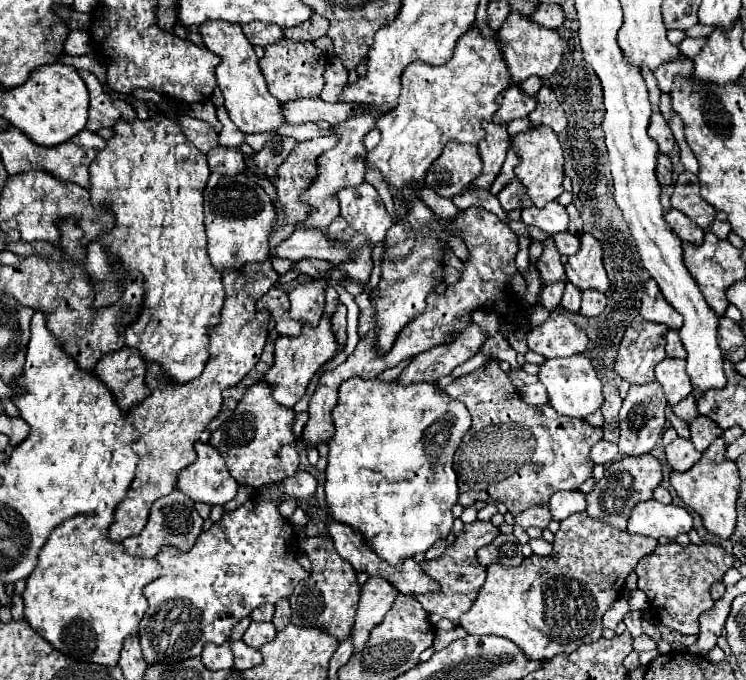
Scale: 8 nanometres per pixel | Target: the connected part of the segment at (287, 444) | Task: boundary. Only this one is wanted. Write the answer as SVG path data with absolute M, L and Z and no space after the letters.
M260 381L246 391L236 411L212 433L210 443L224 457L228 471L240 485L258 489L274 481L284 481L298 469L296 437L292 433L294 417L294 409L278 405L272 397L270 385Z

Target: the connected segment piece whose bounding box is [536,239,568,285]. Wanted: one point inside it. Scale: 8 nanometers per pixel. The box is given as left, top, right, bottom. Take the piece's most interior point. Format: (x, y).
(551, 270)

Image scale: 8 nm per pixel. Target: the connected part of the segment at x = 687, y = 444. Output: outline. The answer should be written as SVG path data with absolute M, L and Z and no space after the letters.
M682 437L674 439L670 445L666 445L666 461L676 471L690 469L702 455L694 449L692 441L686 441Z

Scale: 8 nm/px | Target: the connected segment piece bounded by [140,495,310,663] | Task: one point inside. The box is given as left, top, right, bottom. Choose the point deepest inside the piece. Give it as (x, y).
(248, 558)

